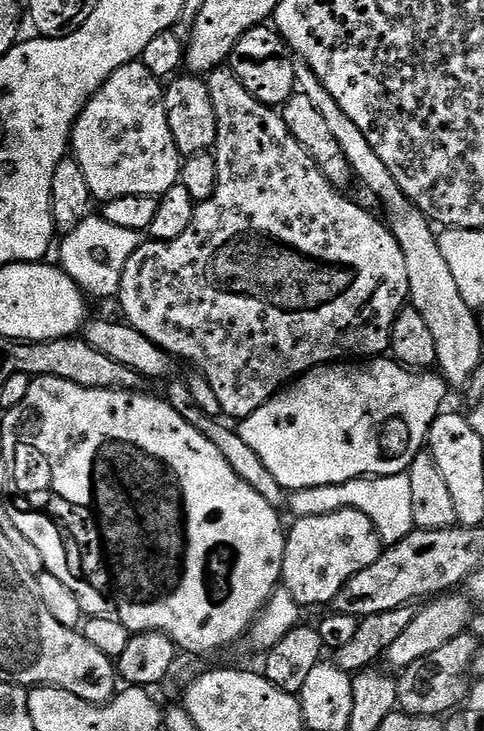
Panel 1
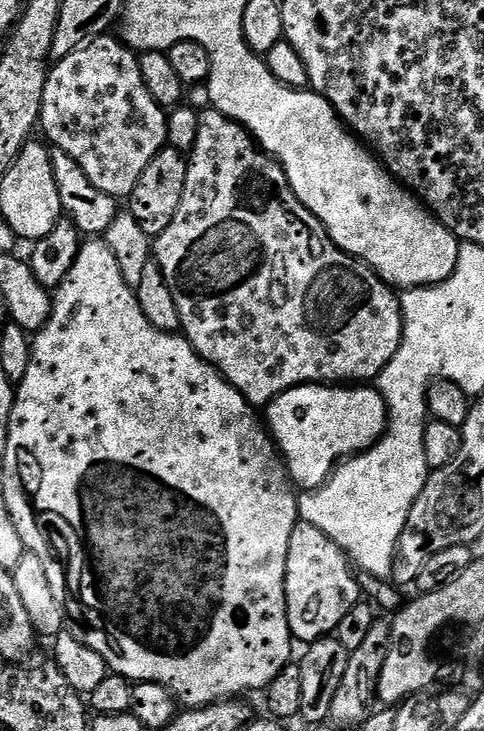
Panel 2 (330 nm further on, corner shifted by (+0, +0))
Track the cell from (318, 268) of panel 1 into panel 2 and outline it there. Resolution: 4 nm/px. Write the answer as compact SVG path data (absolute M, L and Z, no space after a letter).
M204 110L200 112L200 121L198 122L198 138L194 142L192 151L187 153L188 169L186 170L186 186L182 190L182 202L178 206L178 210L174 214L174 218L170 222L170 226L166 226L166 230L162 230L162 234L155 237L154 240L154 261L159 266L162 274L165 276L166 286L169 287L170 294L173 295L174 304L177 306L178 314L180 315L180 327L183 335L192 344L192 349L197 352L200 357L208 364L213 364L220 371L220 375L225 380L229 380L241 394L246 397L249 404L253 406L267 406L275 396L280 393L296 388L299 384L330 384L333 386L339 385L340 380L364 380L360 382L372 382L380 375L380 371L387 366L390 358L394 358L394 354L398 354L398 346L402 342L402 334L404 333L404 315L400 312L400 296L389 285L385 284L373 268L368 267L367 264L357 260L356 257L351 256L348 252L344 252L334 243L328 232L322 226L322 222L314 214L310 214L310 210L306 210L306 206L302 206L302 202L294 194L294 190L290 186L290 182L286 178L286 174L282 170L282 166L271 156L267 156L265 152L260 151L252 135L248 133L242 125L236 124L233 120L229 120L227 116L215 110Z

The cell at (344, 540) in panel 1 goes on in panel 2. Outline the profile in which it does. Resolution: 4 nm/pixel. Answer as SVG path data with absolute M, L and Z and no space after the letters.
M297 522L294 534L290 534L290 550L286 554L286 610L293 637L303 642L331 637L338 622L342 622L346 613L361 600L357 573L348 553L326 538L318 526Z

